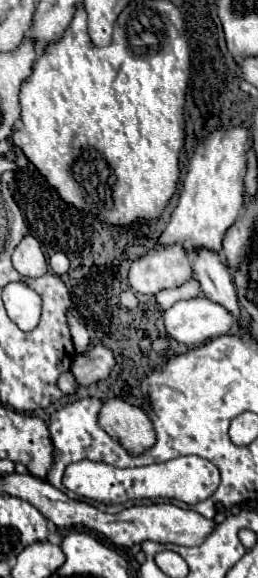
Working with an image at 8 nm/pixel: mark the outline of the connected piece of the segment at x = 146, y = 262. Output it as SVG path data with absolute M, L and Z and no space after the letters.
M181 244L157 248L157 250L145 254L141 260L135 260L129 268L129 284L139 294L157 294L165 288L179 288L191 278L193 278L191 258L189 258L189 252Z

